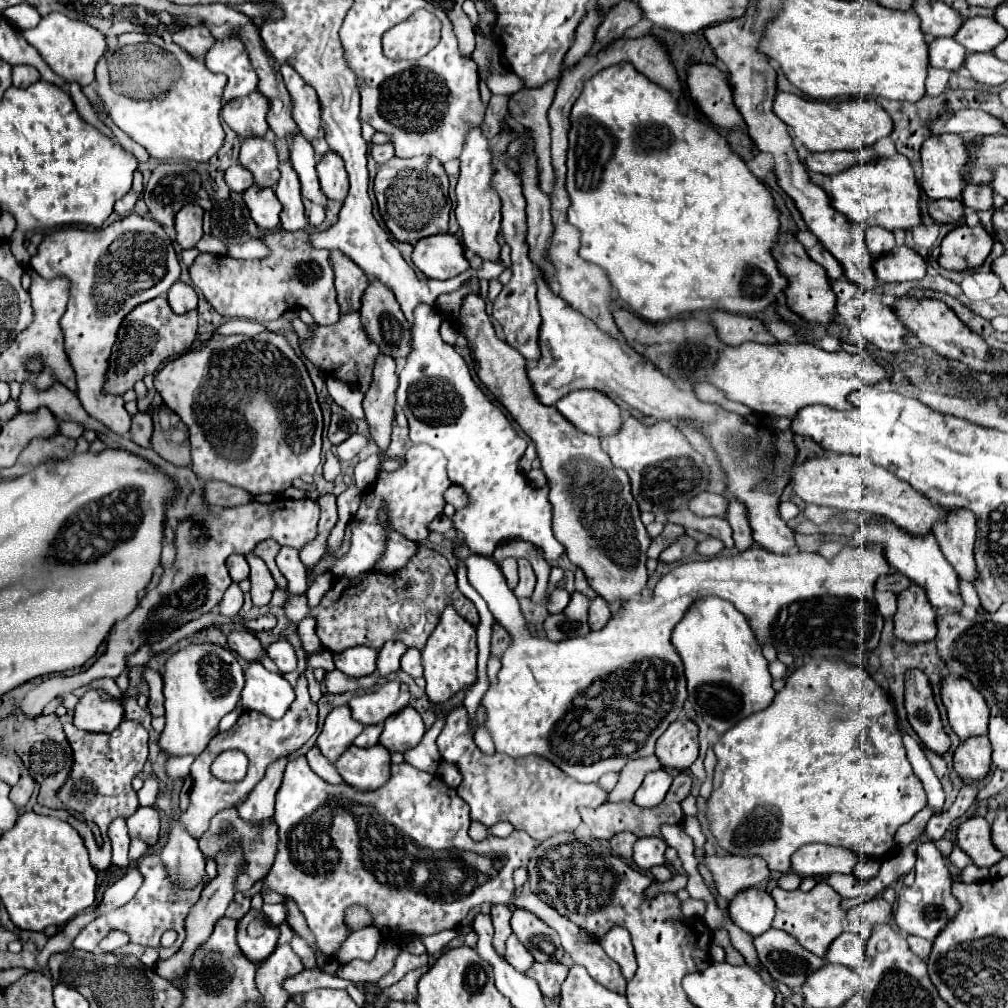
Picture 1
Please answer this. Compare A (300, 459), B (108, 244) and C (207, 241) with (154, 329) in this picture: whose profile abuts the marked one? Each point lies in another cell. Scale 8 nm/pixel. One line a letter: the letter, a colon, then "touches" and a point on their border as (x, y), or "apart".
A: touches (180, 355)
B: touches (114, 343)
C: apart

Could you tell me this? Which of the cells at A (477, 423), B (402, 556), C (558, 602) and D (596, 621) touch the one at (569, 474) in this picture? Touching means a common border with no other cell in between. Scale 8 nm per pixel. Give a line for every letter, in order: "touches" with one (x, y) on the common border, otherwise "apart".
A: touches (551, 521)
B: apart
C: apart
D: touches (603, 598)

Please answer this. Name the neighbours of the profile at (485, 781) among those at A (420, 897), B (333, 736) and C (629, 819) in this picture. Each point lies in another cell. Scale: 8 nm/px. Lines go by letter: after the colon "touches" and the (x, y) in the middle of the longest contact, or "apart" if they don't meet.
A: touches (464, 802)
B: apart
C: touches (589, 807)

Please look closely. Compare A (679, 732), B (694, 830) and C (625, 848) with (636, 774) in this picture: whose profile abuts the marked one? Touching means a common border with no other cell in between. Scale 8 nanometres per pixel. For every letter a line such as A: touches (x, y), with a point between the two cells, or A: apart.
A: touches (658, 760)
B: apart
C: apart

